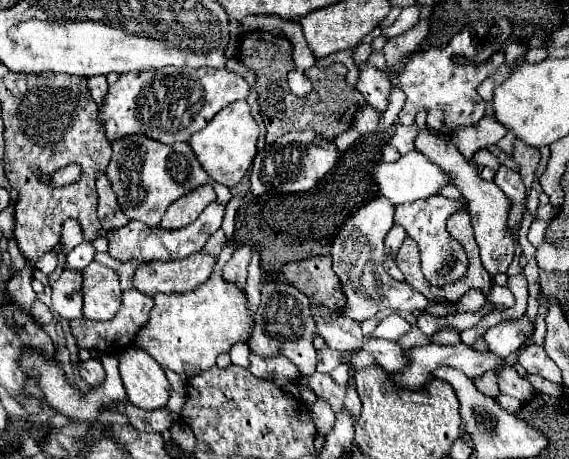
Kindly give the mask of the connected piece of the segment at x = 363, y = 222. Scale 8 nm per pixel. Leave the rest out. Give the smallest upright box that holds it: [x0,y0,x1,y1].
[331,196,429,322]

